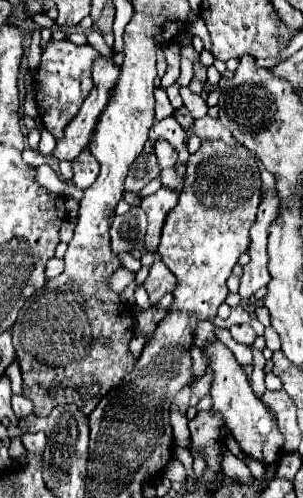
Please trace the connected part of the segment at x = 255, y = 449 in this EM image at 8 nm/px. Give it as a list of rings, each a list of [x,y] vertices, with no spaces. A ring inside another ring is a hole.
[[[218,340],[208,342],[202,348],[202,352],[208,358],[208,368],[214,374],[212,384],[210,384],[212,408],[222,416],[224,424],[228,426],[228,430],[232,432],[234,440],[240,444],[240,448],[242,448],[244,454],[252,456],[254,460],[262,462],[264,466],[274,464],[278,460],[278,454],[280,454],[280,446],[284,442],[284,436],[278,430],[276,420],[270,414],[270,410],[262,404],[260,398],[254,396],[244,368],[238,364],[238,360],[234,358],[234,354],[222,342],[218,342]]]

